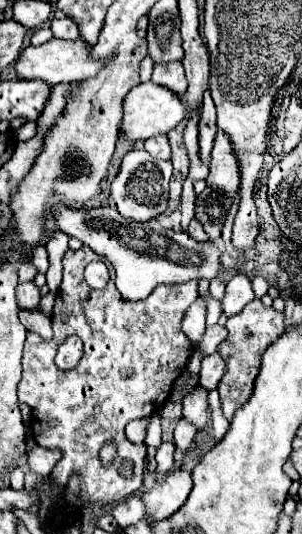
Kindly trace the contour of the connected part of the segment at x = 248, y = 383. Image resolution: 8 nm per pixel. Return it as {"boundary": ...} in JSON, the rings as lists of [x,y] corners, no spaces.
{"boundary":[[[255,298],[253,302],[249,302],[243,312],[235,314],[233,318],[227,320],[227,330],[229,336],[219,344],[219,352],[223,356],[223,360],[227,362],[227,372],[219,382],[219,394],[221,394],[221,410],[223,416],[231,422],[233,414],[237,408],[241,408],[253,392],[253,382],[259,374],[261,368],[261,356],[267,350],[267,346],[271,346],[277,338],[281,338],[281,334],[285,332],[285,324],[283,324],[285,316],[281,312],[275,312],[267,306],[261,304],[259,298]]]}

